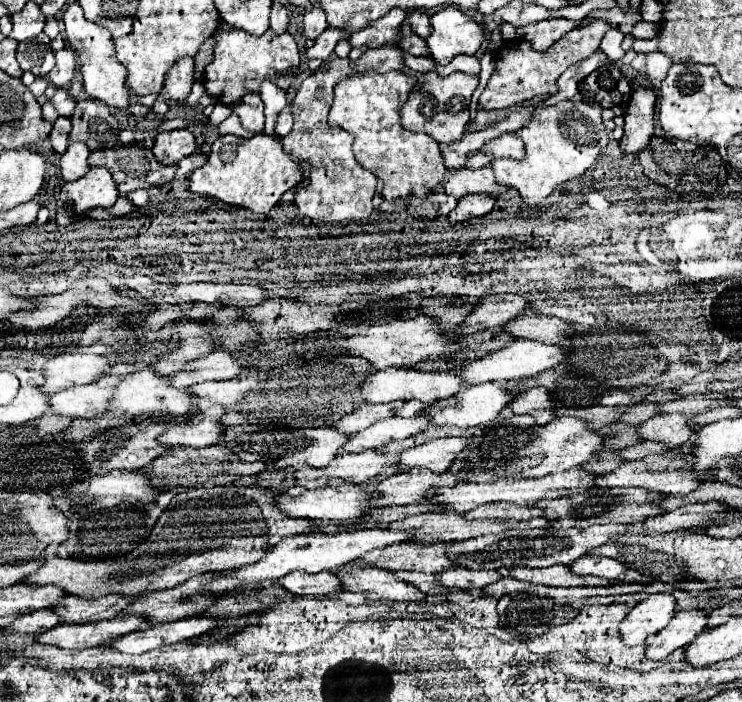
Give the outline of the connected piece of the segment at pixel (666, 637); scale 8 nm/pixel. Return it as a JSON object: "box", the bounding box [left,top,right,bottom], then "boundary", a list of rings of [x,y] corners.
{"box":[646,610,708,662],"boundary":[[[682,610],[678,612],[666,628],[646,640],[646,658],[658,662],[670,656],[674,650],[688,646],[704,628],[708,616],[702,610]]]}

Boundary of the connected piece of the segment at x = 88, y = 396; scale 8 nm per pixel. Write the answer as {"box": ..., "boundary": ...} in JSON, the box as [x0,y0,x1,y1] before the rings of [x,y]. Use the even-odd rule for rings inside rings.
{"box":[48,384,112,418],"boundary":[[[86,384],[86,386],[74,386],[50,394],[48,402],[50,402],[50,412],[58,416],[96,418],[106,410],[110,396],[112,396],[110,386]]]}

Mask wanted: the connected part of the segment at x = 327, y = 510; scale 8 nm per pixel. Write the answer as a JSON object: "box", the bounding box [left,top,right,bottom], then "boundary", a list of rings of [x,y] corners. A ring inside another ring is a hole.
{"box":[274,484,366,522],"boundary":[[[342,484],[336,488],[316,488],[304,490],[298,496],[282,492],[276,496],[274,504],[290,518],[310,518],[324,522],[348,522],[358,520],[366,510],[362,510],[362,500],[366,500],[366,490],[362,486]]]}

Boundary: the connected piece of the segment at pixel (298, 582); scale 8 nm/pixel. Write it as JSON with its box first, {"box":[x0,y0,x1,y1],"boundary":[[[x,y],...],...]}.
{"box":[278,572,342,600],"boundary":[[[292,572],[290,576],[278,580],[278,584],[294,596],[312,596],[318,600],[332,600],[342,590],[340,578],[332,572],[320,572],[314,576],[306,572]]]}

